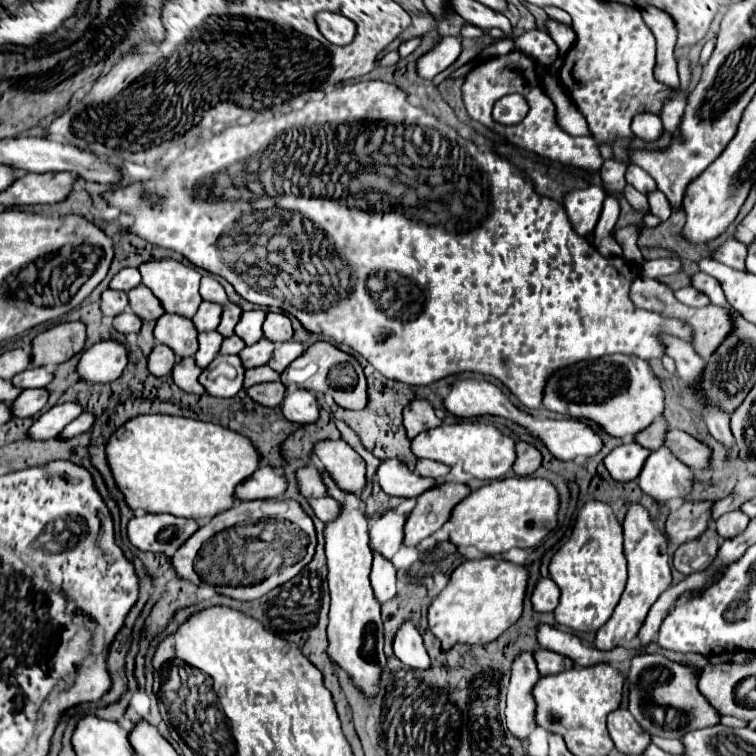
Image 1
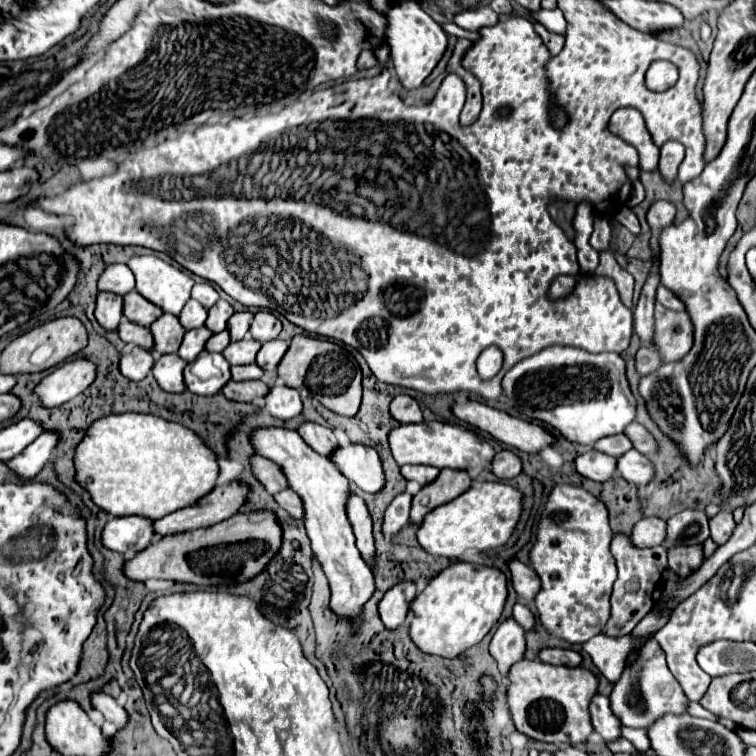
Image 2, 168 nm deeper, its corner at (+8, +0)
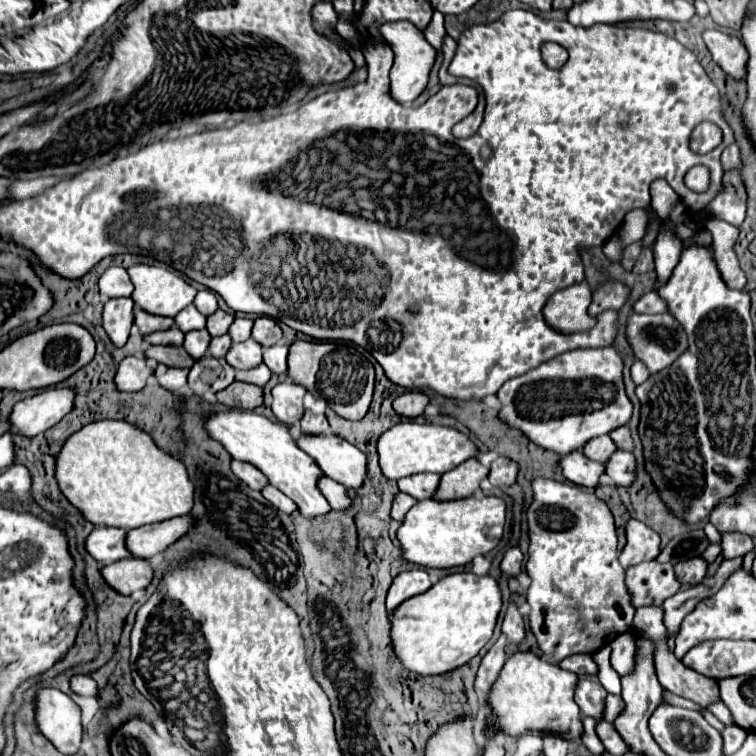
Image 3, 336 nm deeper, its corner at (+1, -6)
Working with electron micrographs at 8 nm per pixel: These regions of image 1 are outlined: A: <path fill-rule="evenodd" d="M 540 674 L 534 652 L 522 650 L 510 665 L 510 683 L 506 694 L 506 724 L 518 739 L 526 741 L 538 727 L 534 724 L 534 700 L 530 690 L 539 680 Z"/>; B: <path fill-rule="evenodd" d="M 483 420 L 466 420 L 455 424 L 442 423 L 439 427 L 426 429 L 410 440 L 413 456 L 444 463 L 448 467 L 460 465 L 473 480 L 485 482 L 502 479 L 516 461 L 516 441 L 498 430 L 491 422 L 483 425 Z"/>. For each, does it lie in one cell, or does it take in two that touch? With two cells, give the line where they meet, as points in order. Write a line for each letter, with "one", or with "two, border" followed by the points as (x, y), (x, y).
A: one
B: one

